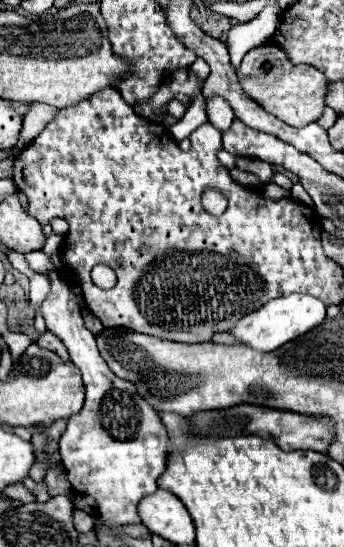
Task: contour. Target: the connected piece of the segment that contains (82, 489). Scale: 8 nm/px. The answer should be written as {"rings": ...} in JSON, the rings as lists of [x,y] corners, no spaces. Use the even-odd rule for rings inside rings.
{"rings":[[[30,252],[26,254],[26,260],[36,274],[50,280],[50,294],[42,302],[46,328],[64,342],[70,352],[70,360],[80,368],[86,386],[86,402],[82,410],[68,420],[66,430],[60,436],[60,456],[68,472],[68,480],[78,494],[88,494],[98,502],[98,516],[102,520],[118,524],[140,522],[136,504],[142,496],[152,494],[158,488],[156,480],[166,470],[168,432],[158,412],[138,396],[134,384],[114,376],[102,360],[94,334],[84,326],[82,312],[62,272],[52,268],[52,262],[44,252]],[[102,420],[108,420],[108,428],[104,428]]]}

